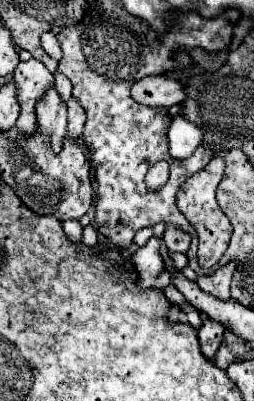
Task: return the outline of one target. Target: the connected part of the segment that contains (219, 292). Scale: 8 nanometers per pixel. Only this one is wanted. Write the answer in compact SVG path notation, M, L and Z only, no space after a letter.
M231 261L223 267L219 267L213 275L207 275L207 277L197 277L197 285L201 291L225 301L229 299L229 283L231 283L231 277L233 277L233 271L235 271L237 263Z

